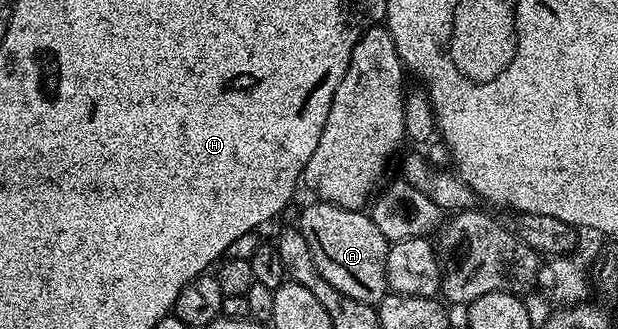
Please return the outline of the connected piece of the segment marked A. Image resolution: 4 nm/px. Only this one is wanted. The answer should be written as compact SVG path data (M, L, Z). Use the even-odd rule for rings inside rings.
M314 200L299 210L297 229L309 244L309 256L317 264L317 272L347 298L375 306L388 294L387 238L373 224L370 213L335 206L332 202Z

